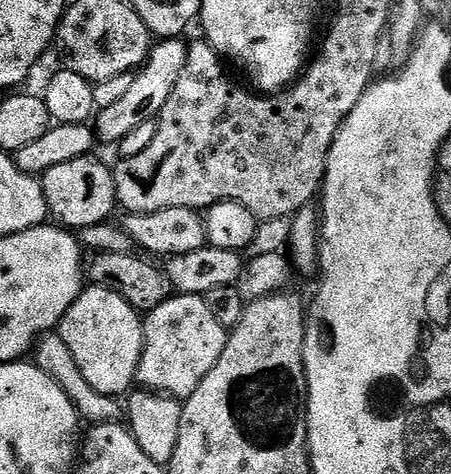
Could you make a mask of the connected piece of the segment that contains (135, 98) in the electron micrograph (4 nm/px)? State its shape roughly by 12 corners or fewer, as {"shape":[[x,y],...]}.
{"shape":[[180,38],[156,42],[123,98],[98,110],[96,138],[118,144],[154,120],[187,58]]}

